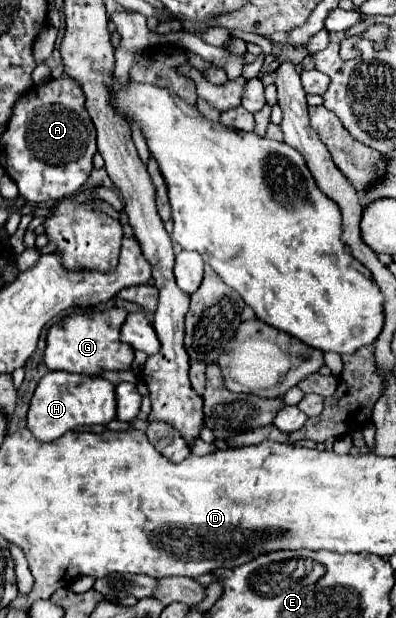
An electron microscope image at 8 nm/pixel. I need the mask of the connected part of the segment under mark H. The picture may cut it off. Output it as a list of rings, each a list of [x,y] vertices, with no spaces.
[[[49,371],[33,393],[27,413],[27,427],[39,441],[55,441],[79,425],[107,425],[115,417],[119,421],[131,421],[137,417],[139,407],[141,395],[133,383],[119,383],[115,401],[115,385],[103,377],[89,379],[85,375]]]

